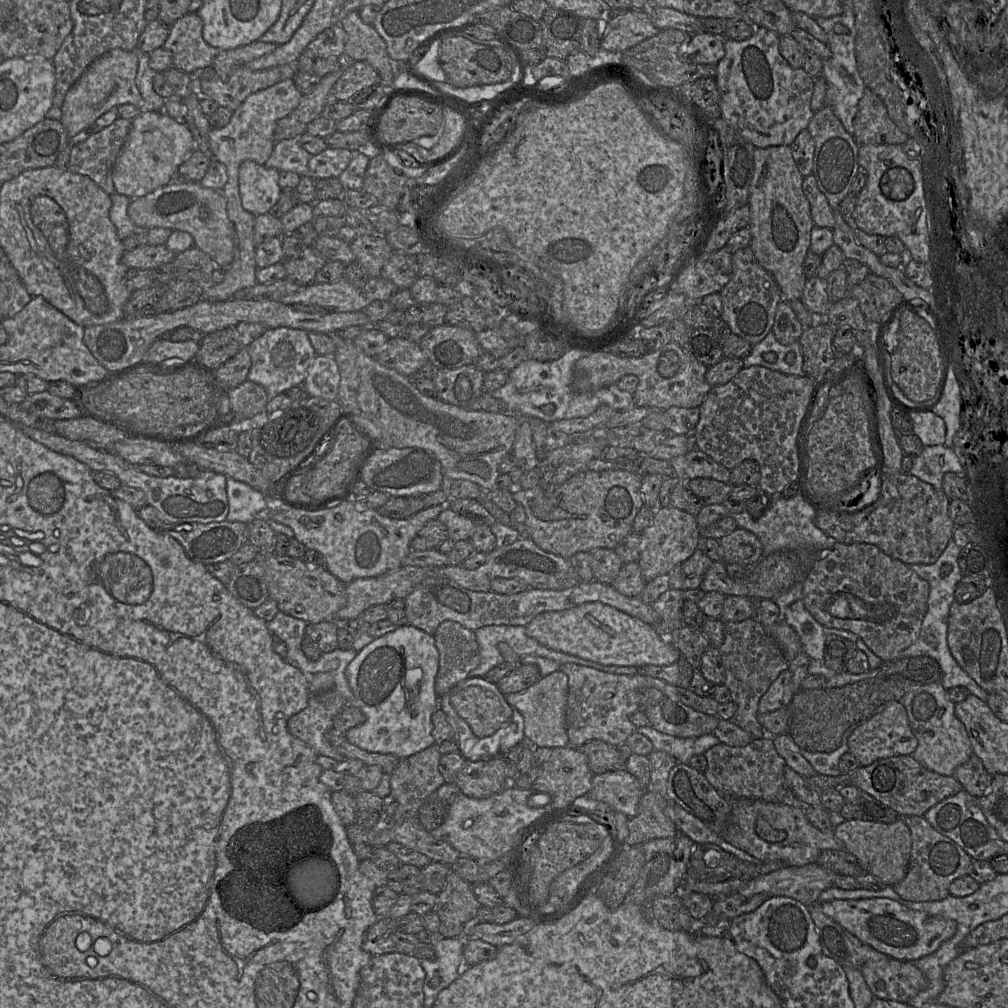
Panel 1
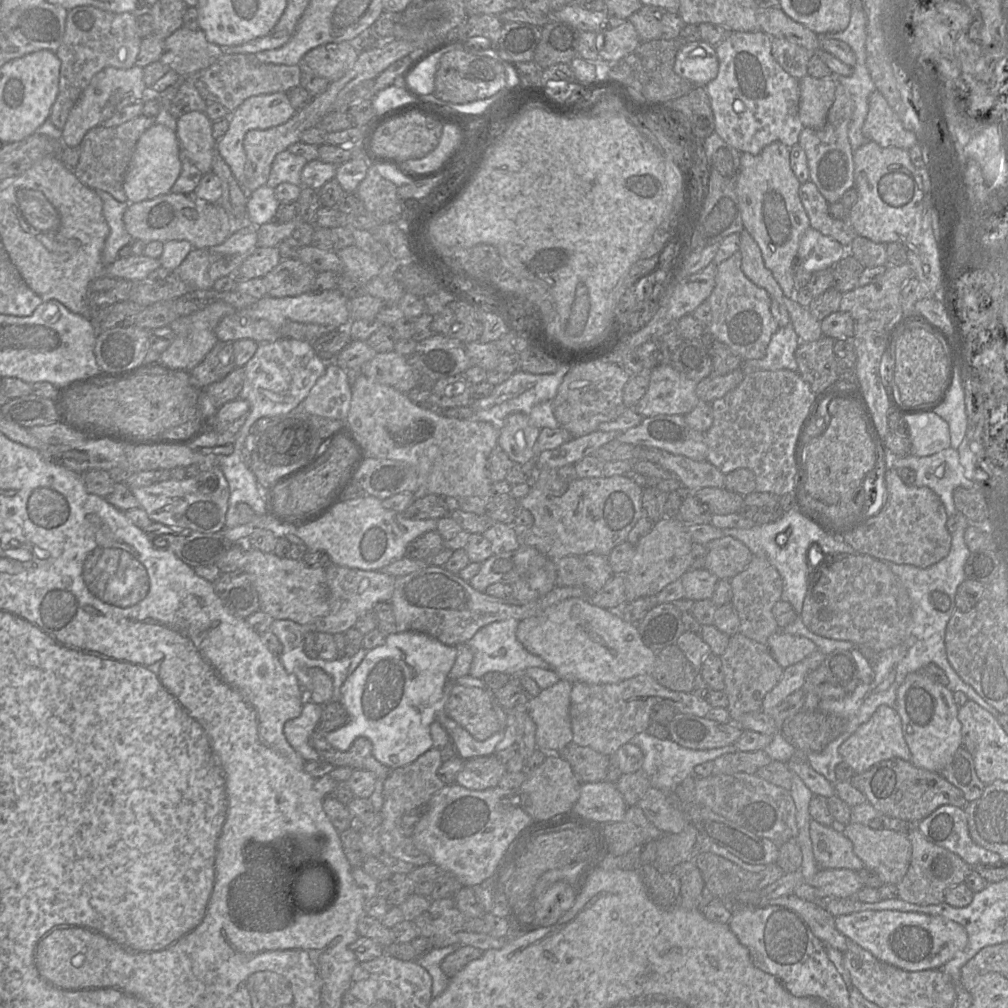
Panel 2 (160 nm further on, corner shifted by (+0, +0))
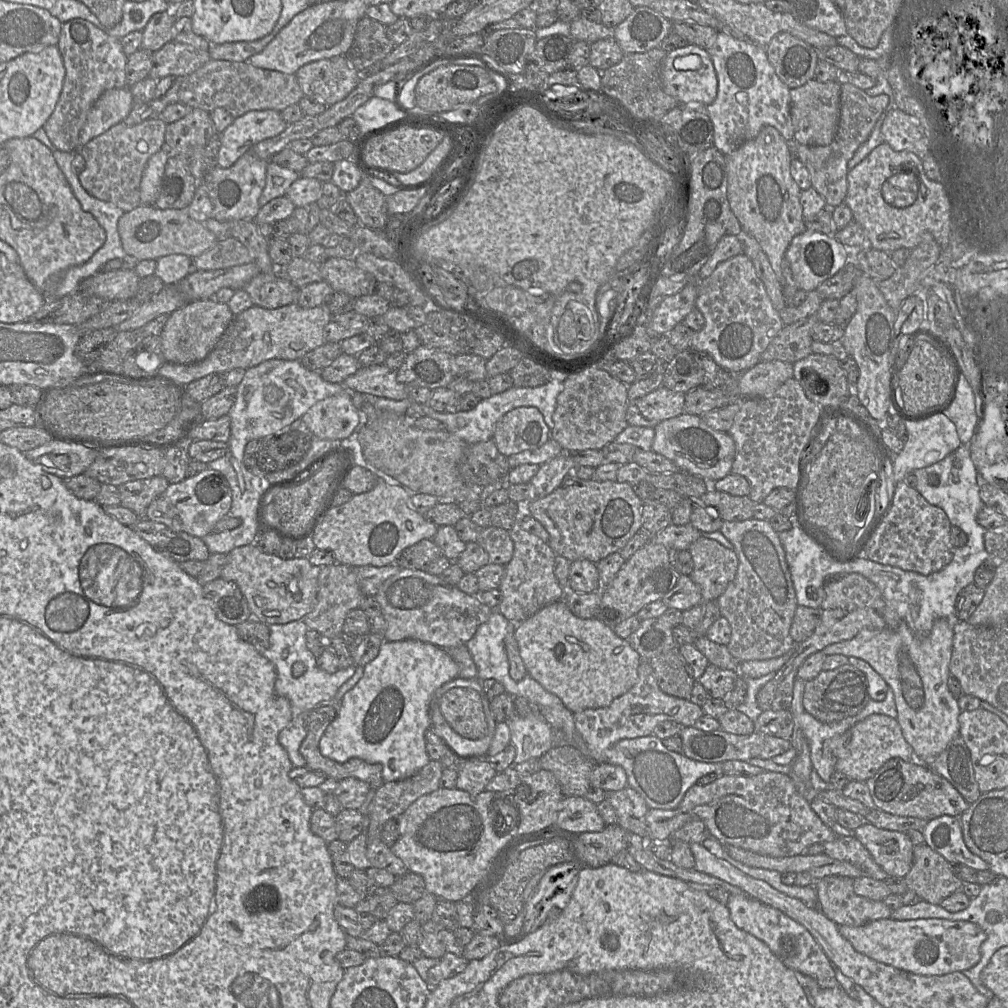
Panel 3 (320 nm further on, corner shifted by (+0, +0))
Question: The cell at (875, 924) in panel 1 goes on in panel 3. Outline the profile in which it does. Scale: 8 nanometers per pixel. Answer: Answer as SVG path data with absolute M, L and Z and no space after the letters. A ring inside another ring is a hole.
M890 917L861 926L841 925L839 932L858 952L920 975L944 975L972 968L981 958L981 945L987 937L975 923L942 918L896 920Z

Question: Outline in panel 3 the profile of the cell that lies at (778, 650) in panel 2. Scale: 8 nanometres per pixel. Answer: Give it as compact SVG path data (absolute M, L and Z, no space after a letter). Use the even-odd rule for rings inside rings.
M937 619L931 630L924 635L915 634L906 624L895 629L863 629L850 640L826 646L822 652L827 656L841 654L866 661L892 689L895 698L897 721L906 741L913 748L915 759L927 763L940 754L959 735L959 715L961 709L957 699L948 689L949 664L953 649L954 620Z

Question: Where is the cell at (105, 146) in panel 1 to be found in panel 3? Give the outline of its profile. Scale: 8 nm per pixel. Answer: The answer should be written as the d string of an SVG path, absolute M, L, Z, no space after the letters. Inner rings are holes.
M151 118L136 125L120 122L80 147L77 151L85 160L85 168L78 174L78 179L83 188L91 196L112 203L124 212L142 205L142 175L151 156L165 148L166 126L160 118Z

